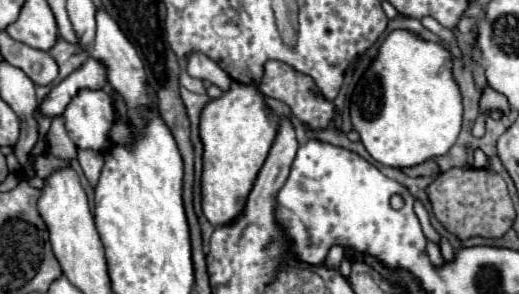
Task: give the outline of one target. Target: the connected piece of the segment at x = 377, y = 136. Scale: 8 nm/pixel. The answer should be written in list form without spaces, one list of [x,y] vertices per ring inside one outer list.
[[[396,29],[388,33],[378,49],[376,59],[364,71],[352,93],[350,115],[366,151],[382,165],[402,169],[446,155],[462,129],[462,95],[452,75],[452,53],[440,43],[424,41],[408,29]]]

